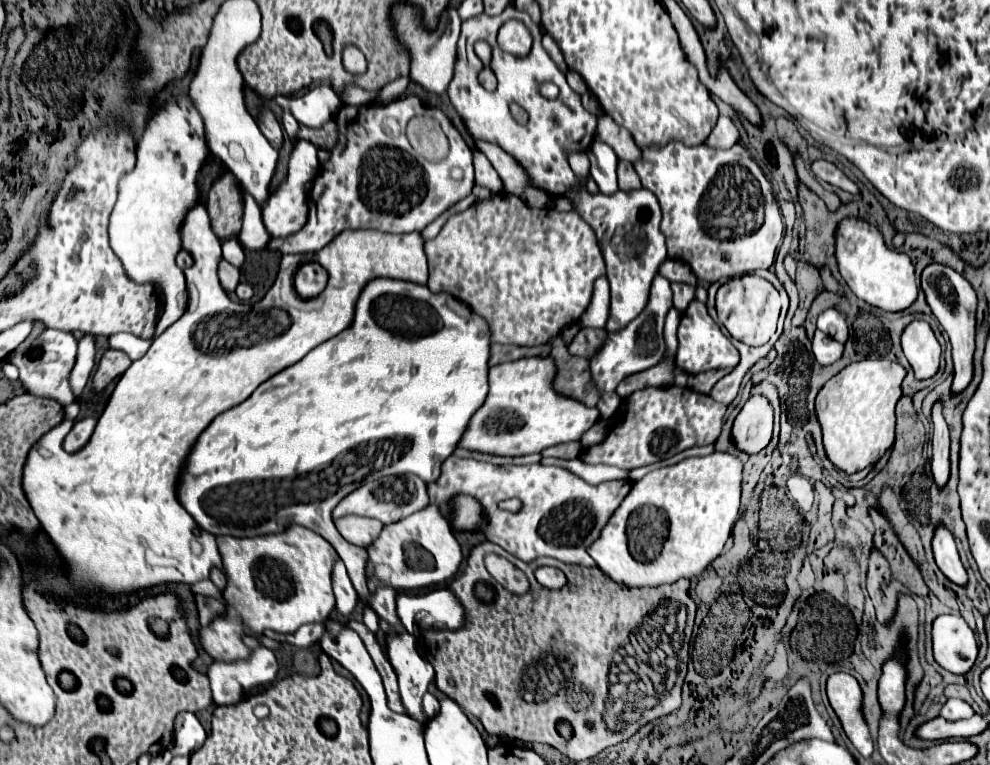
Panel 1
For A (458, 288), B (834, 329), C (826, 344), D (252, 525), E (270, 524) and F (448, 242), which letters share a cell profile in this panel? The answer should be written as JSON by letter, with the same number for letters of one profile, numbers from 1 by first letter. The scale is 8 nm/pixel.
{"A":1,"B":2,"C":3,"D":4,"E":4,"F":1}

